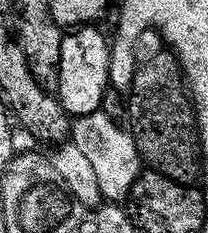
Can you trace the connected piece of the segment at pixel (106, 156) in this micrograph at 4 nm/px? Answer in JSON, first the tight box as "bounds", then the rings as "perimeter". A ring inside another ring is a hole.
{"bounds":[69,108,141,202],"perimeter":[[[102,108],[91,114],[81,114],[69,131],[71,144],[84,153],[85,160],[91,164],[93,174],[97,179],[100,195],[109,202],[119,202],[130,193],[132,184],[141,172],[139,154],[136,151],[136,142],[131,134],[121,127],[116,119],[111,118]]]}

